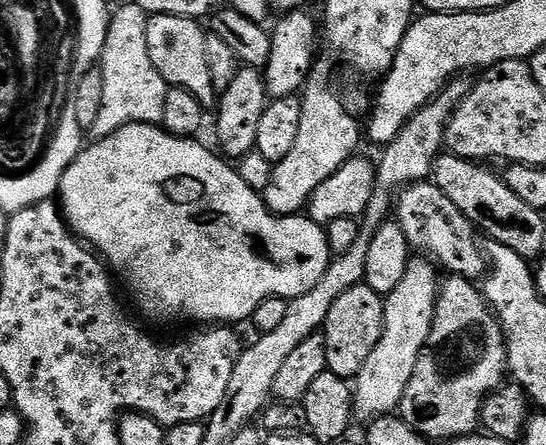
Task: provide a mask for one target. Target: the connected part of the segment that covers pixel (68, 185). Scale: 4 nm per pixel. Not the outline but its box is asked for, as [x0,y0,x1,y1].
[57,123,332,323]

